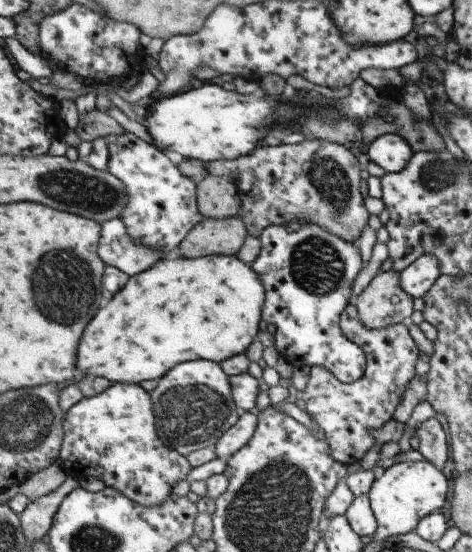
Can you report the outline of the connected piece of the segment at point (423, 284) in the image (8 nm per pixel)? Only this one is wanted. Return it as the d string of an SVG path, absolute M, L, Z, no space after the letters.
M421 254L399 274L401 289L412 298L422 297L440 275L439 262L431 254Z

